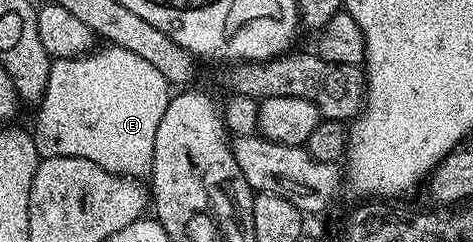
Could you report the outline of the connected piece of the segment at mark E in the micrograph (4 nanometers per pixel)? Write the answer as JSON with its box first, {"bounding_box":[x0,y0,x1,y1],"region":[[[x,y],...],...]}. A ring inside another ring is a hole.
{"bounding_box":[32,46,172,177],"region":[[[113,46],[91,51],[77,59],[55,59],[48,86],[37,105],[38,121],[32,127],[39,157],[88,158],[117,176],[149,177],[154,161],[156,126],[164,118],[172,95],[164,74],[144,62],[140,54]]]}

